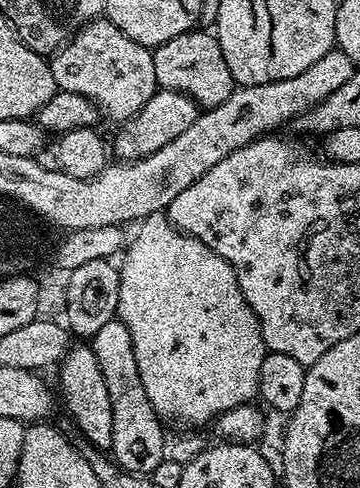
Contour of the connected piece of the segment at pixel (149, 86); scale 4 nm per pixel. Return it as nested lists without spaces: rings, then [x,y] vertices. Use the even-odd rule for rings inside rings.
[[[106,16],[82,25],[70,42],[50,58],[53,79],[59,89],[85,95],[95,102],[104,118],[114,123],[129,120],[154,95],[157,84],[154,77],[152,50],[129,39]]]

